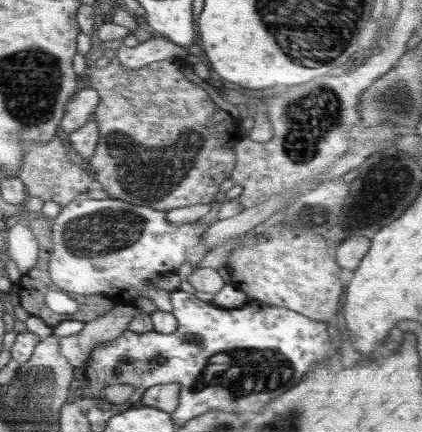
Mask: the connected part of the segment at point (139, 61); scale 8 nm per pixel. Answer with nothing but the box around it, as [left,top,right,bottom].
[115,36,190,70]

